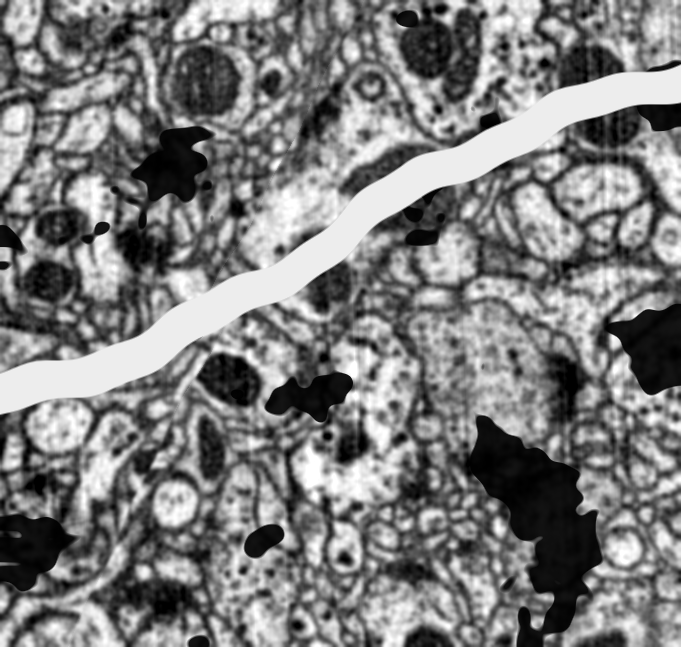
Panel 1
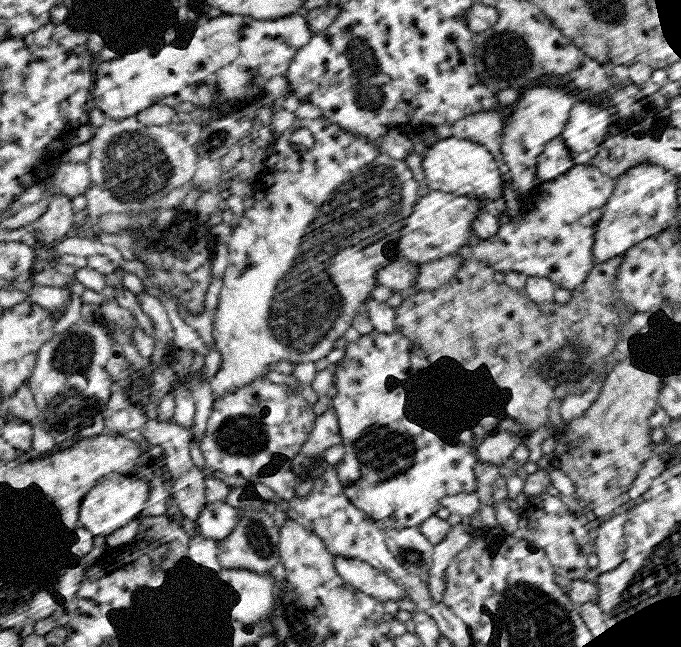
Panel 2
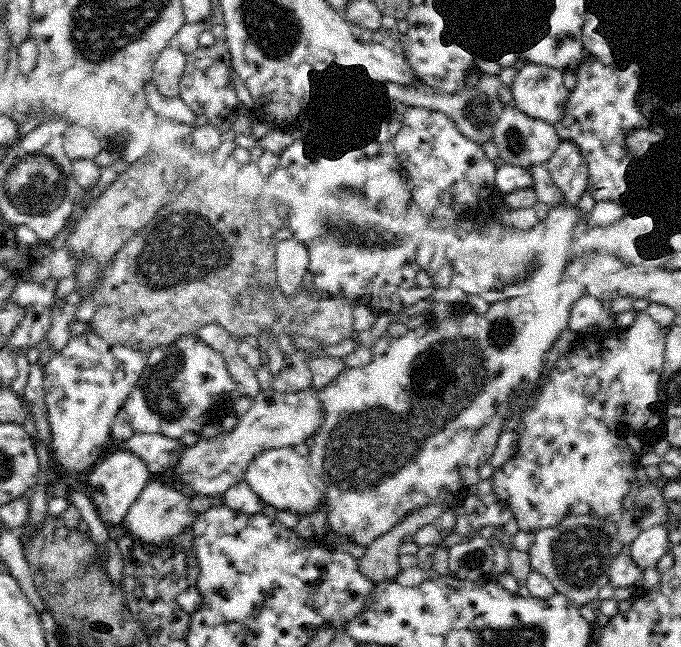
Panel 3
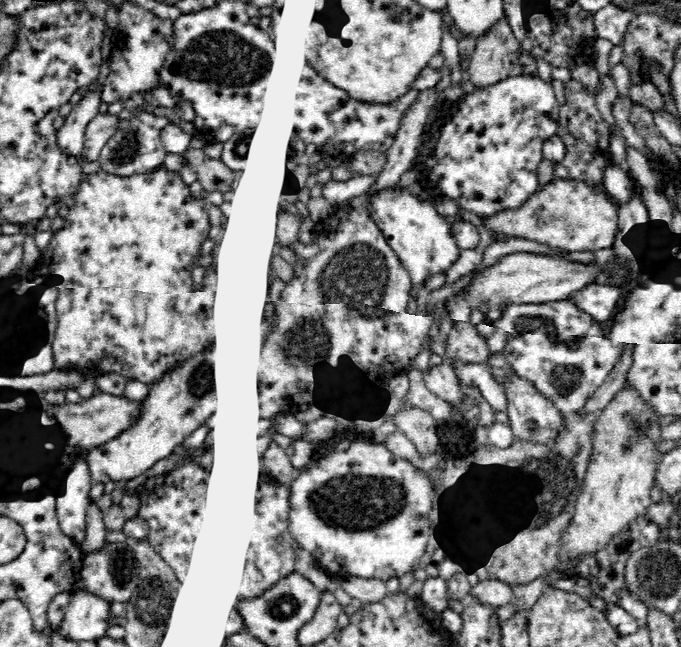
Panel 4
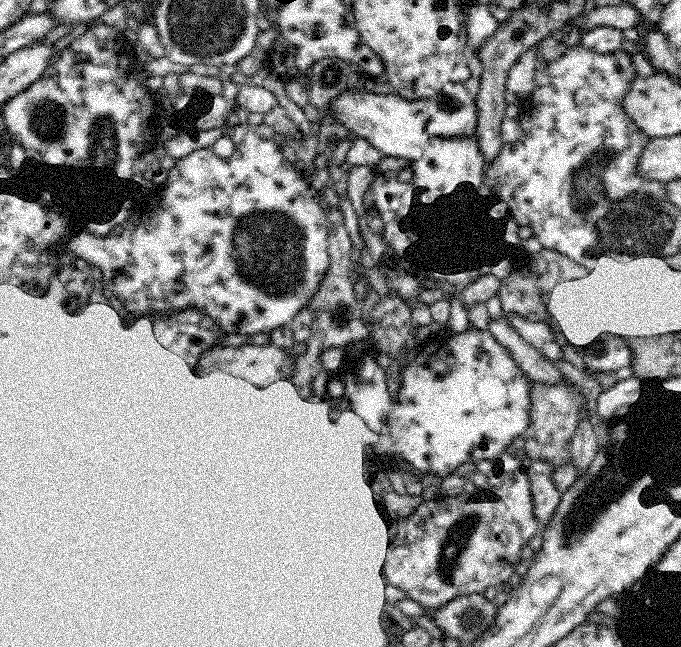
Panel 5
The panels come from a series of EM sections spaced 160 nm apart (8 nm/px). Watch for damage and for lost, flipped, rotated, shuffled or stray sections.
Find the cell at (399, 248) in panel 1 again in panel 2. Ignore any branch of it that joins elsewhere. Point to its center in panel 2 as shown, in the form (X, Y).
(397, 276)

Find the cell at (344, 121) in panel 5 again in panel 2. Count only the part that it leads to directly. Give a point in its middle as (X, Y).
(464, 168)

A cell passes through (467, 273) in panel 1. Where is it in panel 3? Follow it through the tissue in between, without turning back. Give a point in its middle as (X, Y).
(273, 419)

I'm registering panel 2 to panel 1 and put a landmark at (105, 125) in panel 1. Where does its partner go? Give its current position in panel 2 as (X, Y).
(60, 242)

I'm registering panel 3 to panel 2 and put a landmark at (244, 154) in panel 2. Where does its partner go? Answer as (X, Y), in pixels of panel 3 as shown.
(473, 534)

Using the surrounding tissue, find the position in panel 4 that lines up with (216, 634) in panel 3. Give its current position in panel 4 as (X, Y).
(517, 109)

